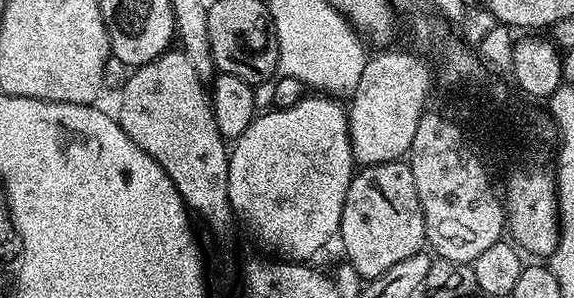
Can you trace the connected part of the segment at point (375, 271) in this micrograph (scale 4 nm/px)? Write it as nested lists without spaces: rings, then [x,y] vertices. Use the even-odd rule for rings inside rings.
[[[398,161],[362,166],[345,194],[339,243],[345,246],[344,258],[368,281],[387,273],[391,265],[406,257],[422,254],[425,218],[415,190],[415,176],[408,162]]]

